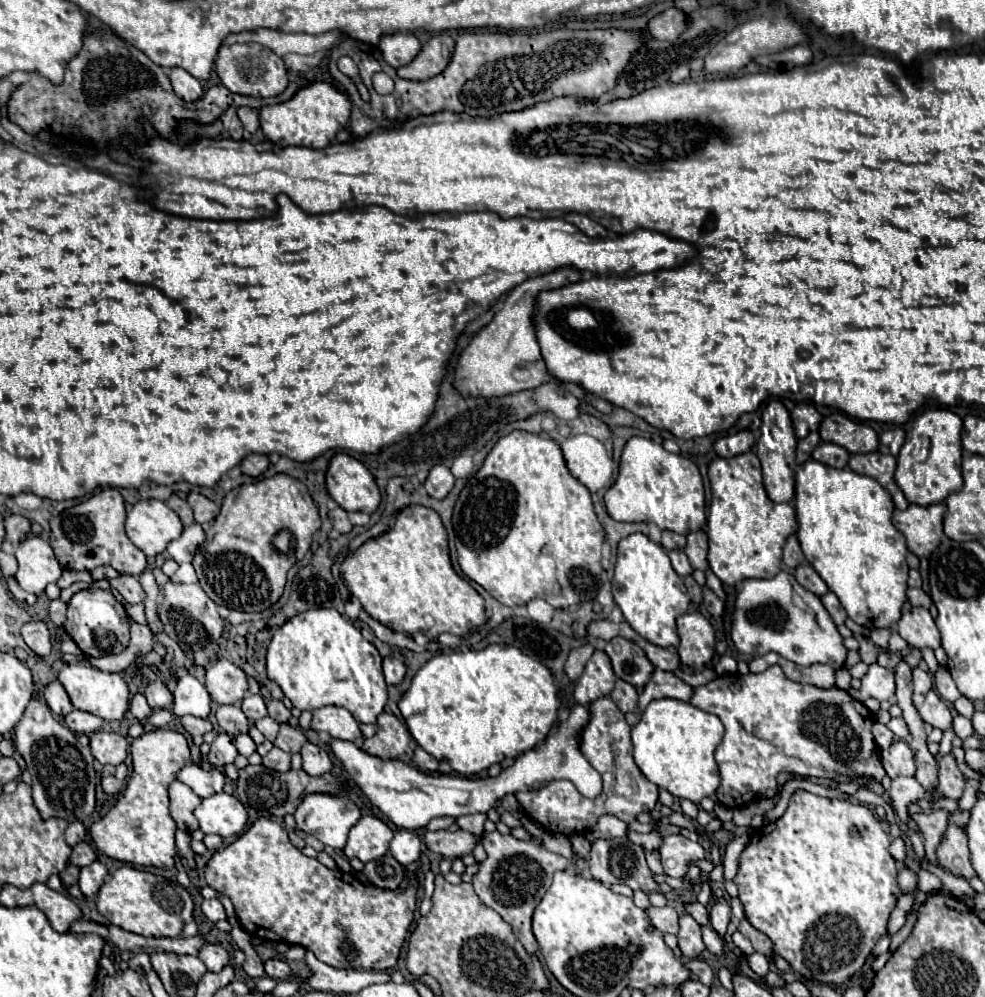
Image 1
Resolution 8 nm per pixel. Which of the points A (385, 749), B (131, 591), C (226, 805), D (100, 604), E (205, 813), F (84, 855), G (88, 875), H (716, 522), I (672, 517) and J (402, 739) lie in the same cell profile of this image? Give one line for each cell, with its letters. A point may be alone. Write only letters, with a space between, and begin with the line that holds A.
A J
B
C E
D
F
G
H
I

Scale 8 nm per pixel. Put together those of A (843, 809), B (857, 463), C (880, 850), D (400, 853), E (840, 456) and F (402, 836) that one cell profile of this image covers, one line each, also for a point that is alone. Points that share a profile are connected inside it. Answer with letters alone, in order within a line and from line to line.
A C
B
D F
E

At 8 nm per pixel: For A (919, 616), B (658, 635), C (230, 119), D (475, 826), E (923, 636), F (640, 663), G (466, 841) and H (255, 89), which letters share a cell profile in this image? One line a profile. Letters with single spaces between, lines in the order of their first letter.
A E
B
C
D
F
G
H

